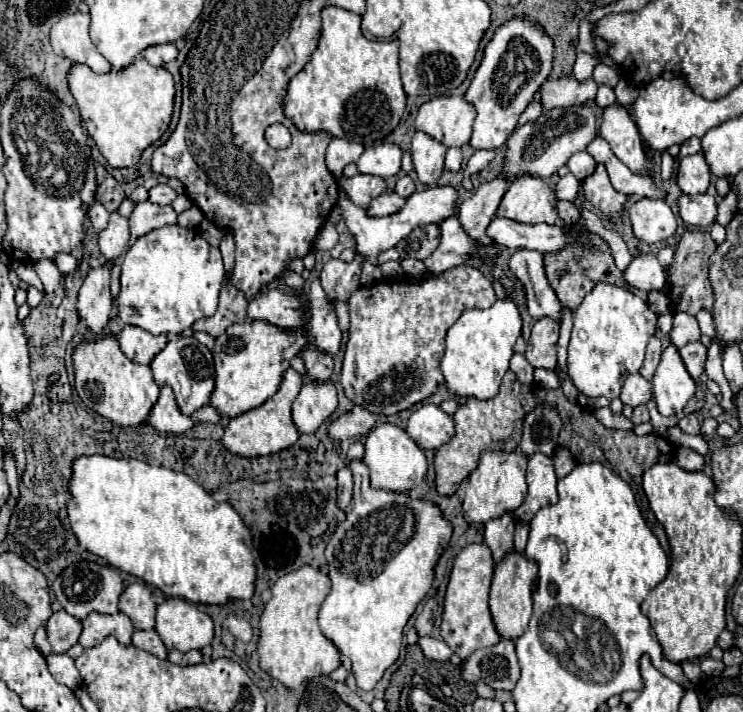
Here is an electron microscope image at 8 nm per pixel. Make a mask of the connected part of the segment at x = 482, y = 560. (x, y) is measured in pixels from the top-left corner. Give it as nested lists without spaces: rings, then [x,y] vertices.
[[[467,545],[453,561],[453,571],[447,583],[445,603],[443,603],[443,623],[441,637],[453,649],[461,661],[467,661],[473,651],[491,647],[501,641],[491,613],[489,613],[489,585],[493,579],[493,557],[487,545]]]

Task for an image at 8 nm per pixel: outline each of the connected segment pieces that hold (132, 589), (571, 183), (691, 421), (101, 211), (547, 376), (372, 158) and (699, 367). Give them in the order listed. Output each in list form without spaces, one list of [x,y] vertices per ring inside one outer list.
[[[133,583],[121,593],[119,611],[131,619],[135,629],[155,627],[155,603],[145,583]]]
[[[568,173],[560,179],[558,182],[555,194],[558,200],[575,201],[577,199],[577,193],[579,193],[579,181]]]
[[[693,413],[687,415],[687,417],[683,417],[683,419],[679,421],[679,429],[681,429],[683,433],[687,433],[687,435],[699,435],[699,433],[701,433],[699,421],[697,421],[697,417],[695,417]]]
[[[93,203],[89,209],[89,219],[95,231],[103,231],[103,227],[107,227],[109,223],[109,211],[101,203]]]
[[[543,368],[534,370],[534,381],[545,389],[557,389],[560,386],[560,381],[556,371]]]
[[[381,143],[377,147],[367,149],[359,163],[359,173],[367,175],[377,175],[377,177],[393,177],[401,171],[401,147],[395,143]]]
[[[693,341],[693,343],[687,343],[685,347],[679,349],[681,357],[683,357],[683,363],[689,371],[689,375],[693,379],[699,379],[699,375],[705,371],[705,359],[707,359],[707,347],[701,343],[701,341]]]

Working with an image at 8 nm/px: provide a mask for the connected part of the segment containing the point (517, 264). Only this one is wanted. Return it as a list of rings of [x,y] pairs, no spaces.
[[[519,249],[509,263],[513,275],[523,283],[525,295],[527,295],[527,307],[529,313],[535,319],[551,317],[555,321],[561,321],[563,307],[551,289],[545,269],[543,269],[543,255],[539,251],[531,249]]]

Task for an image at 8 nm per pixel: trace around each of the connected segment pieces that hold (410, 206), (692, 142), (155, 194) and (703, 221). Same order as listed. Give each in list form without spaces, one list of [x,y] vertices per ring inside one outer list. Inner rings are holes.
[[[435,185],[425,191],[415,191],[411,197],[407,197],[405,205],[387,217],[369,217],[363,207],[357,207],[351,203],[351,199],[345,195],[345,191],[339,191],[337,197],[337,209],[341,211],[343,221],[347,223],[349,231],[355,235],[355,249],[367,257],[371,263],[376,264],[377,255],[389,247],[395,247],[403,237],[407,237],[415,227],[427,225],[427,223],[441,223],[443,219],[455,215],[455,201],[459,197],[459,191],[453,185]]]
[[[691,137],[691,139],[681,143],[679,157],[687,157],[687,155],[693,155],[693,153],[699,153],[699,151],[701,151],[701,141],[697,137]]]
[[[157,185],[149,191],[149,201],[157,203],[157,205],[171,205],[175,197],[177,197],[177,193],[169,185]]]
[[[709,193],[683,195],[679,199],[679,213],[685,223],[697,225],[697,227],[707,227],[707,225],[715,223],[715,217],[717,217],[715,197],[711,197]]]

